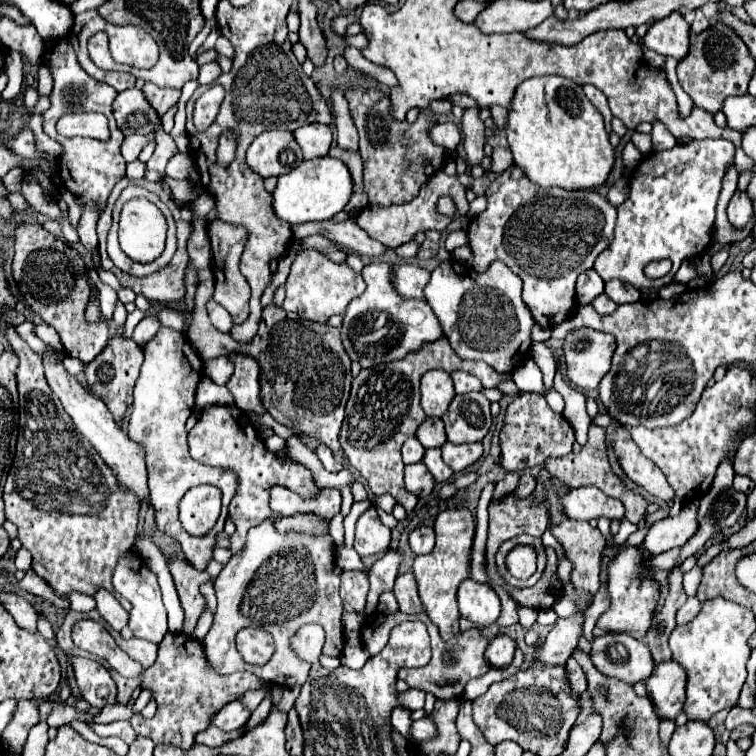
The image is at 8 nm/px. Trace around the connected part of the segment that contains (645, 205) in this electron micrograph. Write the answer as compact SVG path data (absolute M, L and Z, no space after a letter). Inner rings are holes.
M702 139L702 141L692 141L688 145L676 145L668 151L656 151L644 157L640 165L634 169L634 177L630 179L630 199L618 207L614 237L608 249L604 249L594 263L598 275L604 281L620 279L632 283L640 291L652 291L652 289L658 291L660 287L672 283L680 263L704 253L712 243L716 201L722 189L722 179L726 175L726 163L734 163L734 151L736 147L722 139ZM658 259L670 259L672 269L668 275L660 279L648 279L644 275L644 267L650 261Z

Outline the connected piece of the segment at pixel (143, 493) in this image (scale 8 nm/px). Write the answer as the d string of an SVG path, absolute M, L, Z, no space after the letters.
M46 349L46 353L42 355L44 361L44 375L46 381L50 385L50 389L56 393L56 397L62 401L66 413L72 417L72 421L76 423L78 431L94 445L94 449L100 453L100 457L106 461L108 467L112 467L116 471L118 483L126 489L132 489L140 499L148 497L148 483L146 483L146 463L144 463L144 449L134 443L112 419L110 411L106 409L104 401L94 397L92 393L88 393L78 381L76 377L68 375L68 371L64 369L62 361L56 357L56 353L52 349Z

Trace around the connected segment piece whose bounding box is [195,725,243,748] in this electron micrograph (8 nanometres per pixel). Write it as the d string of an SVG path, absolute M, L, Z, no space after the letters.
M211 725L206 731L196 735L195 742L214 748L219 747L224 743L241 736L242 734L243 733L240 730L226 732L217 728L216 726Z

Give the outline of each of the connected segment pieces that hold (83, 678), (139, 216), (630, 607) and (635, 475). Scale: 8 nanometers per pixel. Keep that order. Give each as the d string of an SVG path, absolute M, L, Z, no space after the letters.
M72 657L72 667L76 673L76 681L80 687L80 695L92 705L92 707L106 707L116 705L116 683L110 677L108 669L102 667L96 661Z
M144 197L124 203L120 213L120 247L130 259L152 261L160 257L166 241L166 219Z
M622 545L614 559L608 565L608 583L610 583L610 595L612 605L606 613L602 613L596 621L596 627L610 633L628 633L634 639L642 639L644 633L650 629L654 611L658 607L660 599L660 583L654 577L646 575L646 563L640 547L636 545Z
M618 427L612 435L612 449L616 453L616 459L628 479L632 479L636 485L644 487L654 497L663 501L674 501L675 492L668 485L664 473L650 461L646 459L638 445L632 441L628 429Z

